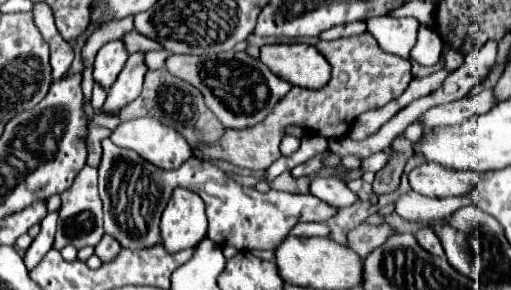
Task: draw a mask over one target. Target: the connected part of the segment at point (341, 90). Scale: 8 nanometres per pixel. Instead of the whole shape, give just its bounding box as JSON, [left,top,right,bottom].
[197,30,411,170]

